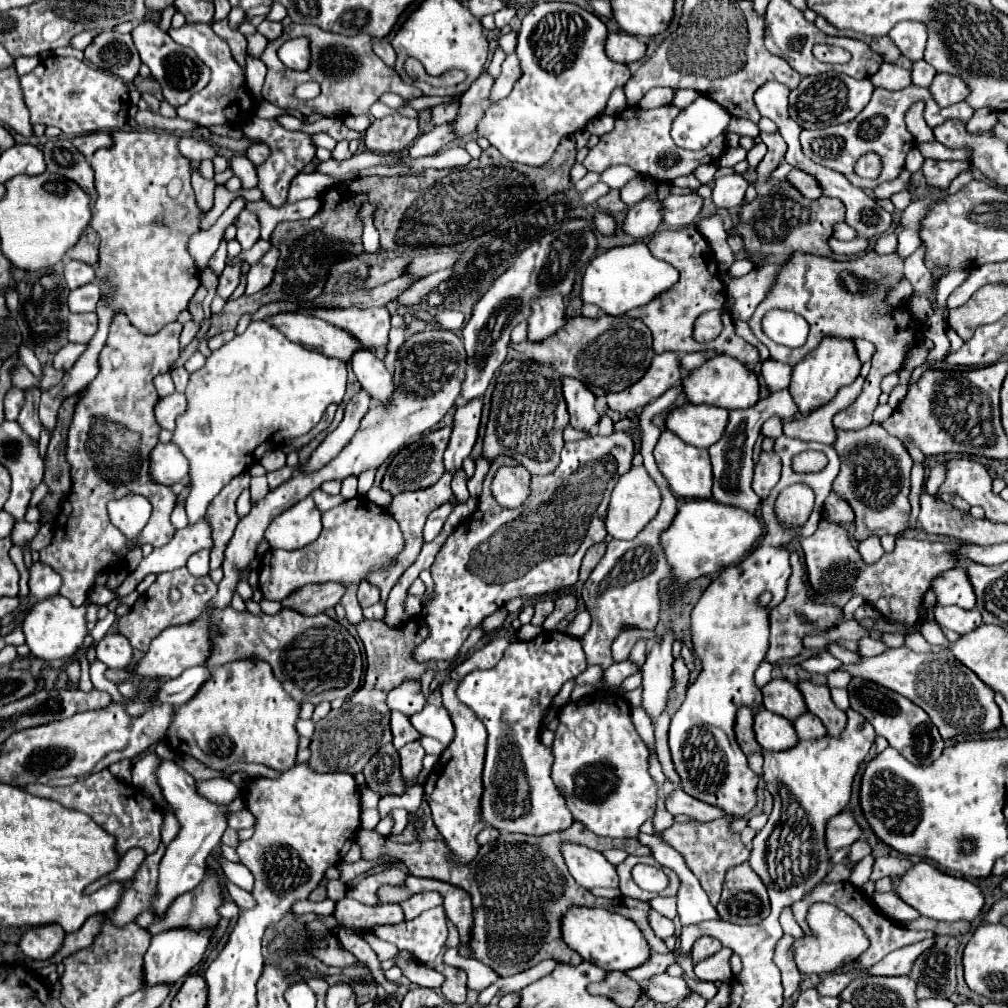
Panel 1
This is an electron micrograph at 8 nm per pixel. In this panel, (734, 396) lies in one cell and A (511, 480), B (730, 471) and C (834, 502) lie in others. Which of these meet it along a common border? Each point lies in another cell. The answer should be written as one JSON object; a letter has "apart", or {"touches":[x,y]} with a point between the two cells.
{"A":"apart","B":{"touches":[745,408]},"C":"apart"}

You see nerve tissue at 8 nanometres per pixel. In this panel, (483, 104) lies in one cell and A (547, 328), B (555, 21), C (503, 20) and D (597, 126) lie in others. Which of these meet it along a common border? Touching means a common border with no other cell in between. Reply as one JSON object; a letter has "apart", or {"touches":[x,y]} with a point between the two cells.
{"A":"apart","B":{"touches":[483,116]},"C":"apart","D":"apart"}

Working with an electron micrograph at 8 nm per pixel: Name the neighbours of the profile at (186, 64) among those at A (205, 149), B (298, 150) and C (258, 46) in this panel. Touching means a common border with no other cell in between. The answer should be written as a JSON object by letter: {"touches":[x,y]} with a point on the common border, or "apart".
{"A":"apart","B":"apart","C":"apart"}

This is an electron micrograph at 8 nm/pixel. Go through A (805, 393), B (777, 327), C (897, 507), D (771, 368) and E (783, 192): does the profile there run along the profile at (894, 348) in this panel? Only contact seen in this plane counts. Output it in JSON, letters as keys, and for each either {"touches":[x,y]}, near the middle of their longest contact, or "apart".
{"A":{"touches":[820,343]},"B":{"touches":[776,341]},"C":{"touches":[855,429]},"D":{"touches":[782,361]},"E":{"touches":[812,253]}}

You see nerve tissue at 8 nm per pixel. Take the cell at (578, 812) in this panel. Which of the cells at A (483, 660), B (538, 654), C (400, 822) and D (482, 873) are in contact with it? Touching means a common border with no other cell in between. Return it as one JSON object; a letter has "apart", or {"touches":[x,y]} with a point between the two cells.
{"A":"apart","B":{"touches":[557,787]},"C":"apart","D":{"touches":[602,835]}}

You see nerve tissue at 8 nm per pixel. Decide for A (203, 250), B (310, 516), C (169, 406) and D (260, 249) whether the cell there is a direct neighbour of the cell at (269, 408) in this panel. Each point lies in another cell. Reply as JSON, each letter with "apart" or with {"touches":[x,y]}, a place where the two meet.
{"A":"apart","B":"apart","C":{"touches":[182,414]},"D":"apart"}

